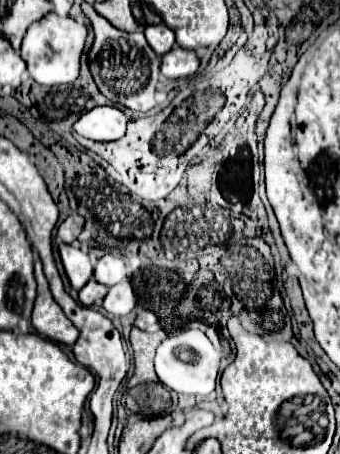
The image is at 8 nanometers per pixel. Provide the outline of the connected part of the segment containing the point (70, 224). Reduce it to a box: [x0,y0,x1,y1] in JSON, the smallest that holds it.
[56,214,84,244]

